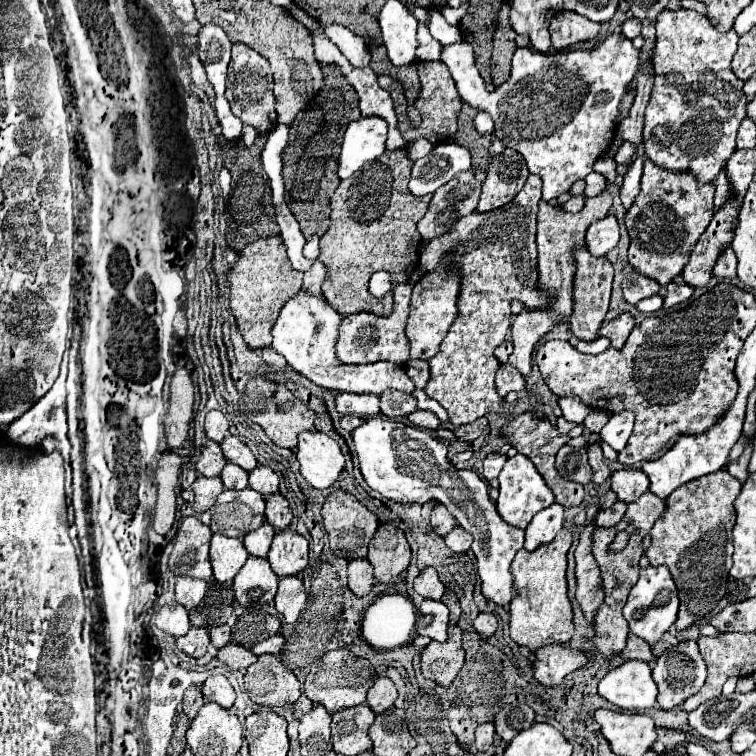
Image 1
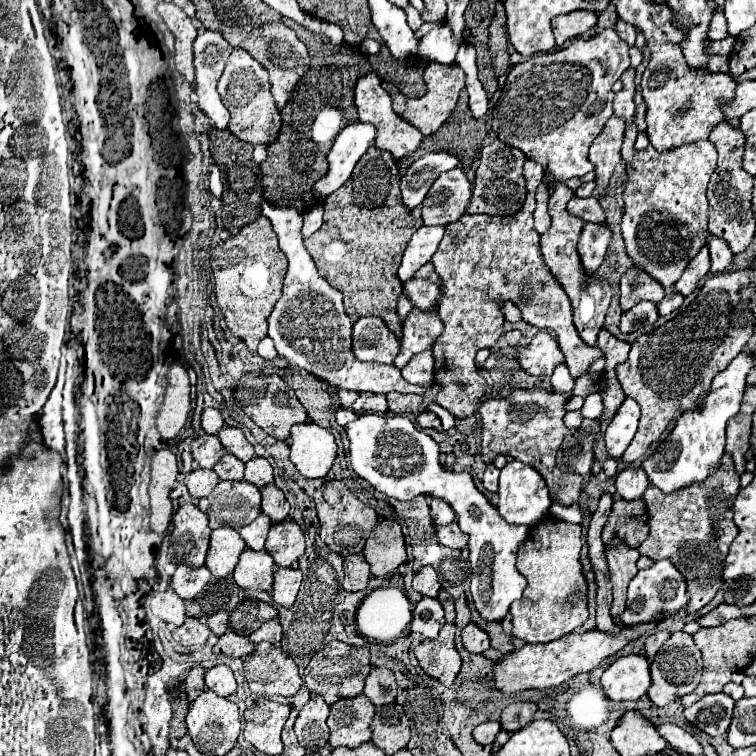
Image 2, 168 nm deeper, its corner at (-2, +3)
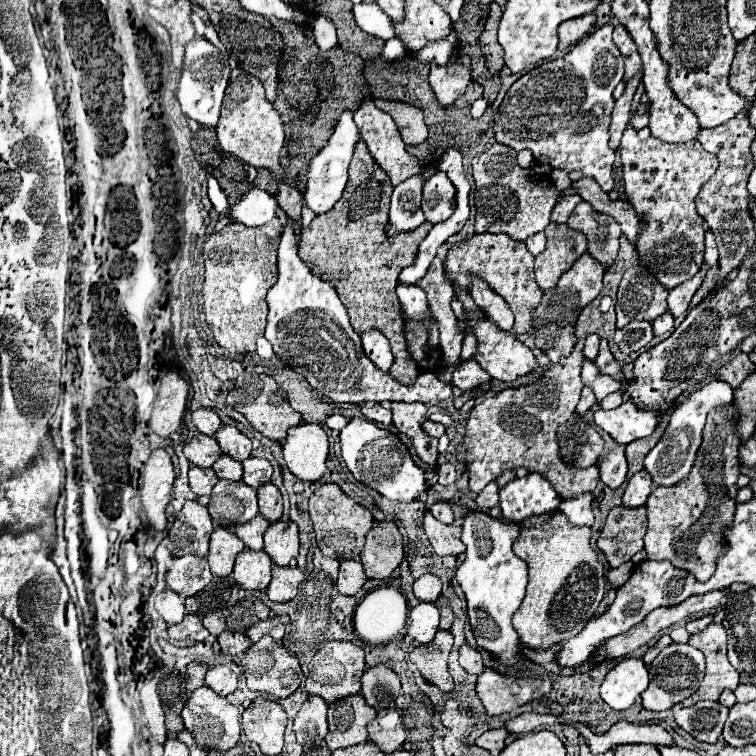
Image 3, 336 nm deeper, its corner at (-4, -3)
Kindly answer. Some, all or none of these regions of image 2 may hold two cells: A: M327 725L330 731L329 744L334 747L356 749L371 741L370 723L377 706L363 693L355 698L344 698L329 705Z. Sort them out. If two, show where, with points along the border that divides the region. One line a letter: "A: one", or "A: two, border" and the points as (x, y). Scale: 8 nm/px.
A: one

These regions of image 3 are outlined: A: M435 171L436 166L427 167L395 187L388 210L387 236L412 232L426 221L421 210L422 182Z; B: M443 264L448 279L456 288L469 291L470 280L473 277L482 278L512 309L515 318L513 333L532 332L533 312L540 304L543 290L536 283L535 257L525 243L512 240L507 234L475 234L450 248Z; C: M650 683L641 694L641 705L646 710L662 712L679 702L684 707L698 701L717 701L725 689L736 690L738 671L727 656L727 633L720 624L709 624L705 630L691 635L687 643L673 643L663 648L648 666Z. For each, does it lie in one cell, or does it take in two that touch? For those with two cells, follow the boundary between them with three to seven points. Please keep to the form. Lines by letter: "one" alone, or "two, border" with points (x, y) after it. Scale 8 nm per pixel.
A: one
B: one
C: two, border (686, 643), (697, 648), (703, 654), (704, 673), (695, 691), (680, 702)

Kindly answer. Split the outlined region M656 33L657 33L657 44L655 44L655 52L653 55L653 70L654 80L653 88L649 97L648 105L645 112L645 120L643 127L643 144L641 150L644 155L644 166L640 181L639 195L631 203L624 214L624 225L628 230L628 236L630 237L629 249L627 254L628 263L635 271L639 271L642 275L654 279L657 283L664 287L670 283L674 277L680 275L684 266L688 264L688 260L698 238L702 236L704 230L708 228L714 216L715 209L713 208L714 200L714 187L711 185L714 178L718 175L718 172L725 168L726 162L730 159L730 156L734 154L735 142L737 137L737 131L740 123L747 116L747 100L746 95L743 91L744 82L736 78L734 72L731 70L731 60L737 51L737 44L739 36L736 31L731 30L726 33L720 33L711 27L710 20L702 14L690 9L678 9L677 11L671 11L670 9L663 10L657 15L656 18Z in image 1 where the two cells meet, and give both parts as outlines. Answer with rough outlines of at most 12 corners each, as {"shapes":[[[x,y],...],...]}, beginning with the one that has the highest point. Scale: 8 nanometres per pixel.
{"shapes":[[[657,15],[644,158],[712,184],[747,116],[739,36]],[[647,158],[624,214],[633,270],[664,287],[710,225],[715,190]]]}

